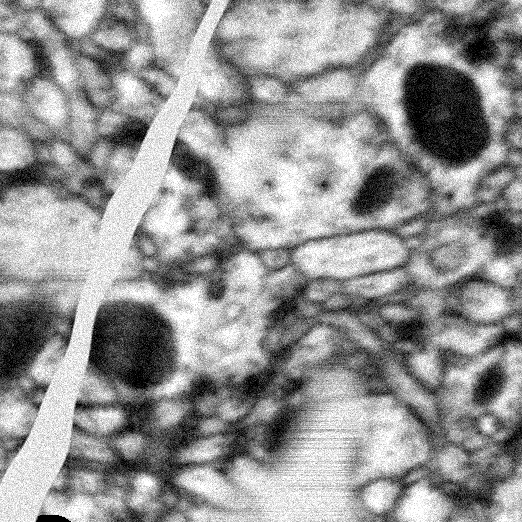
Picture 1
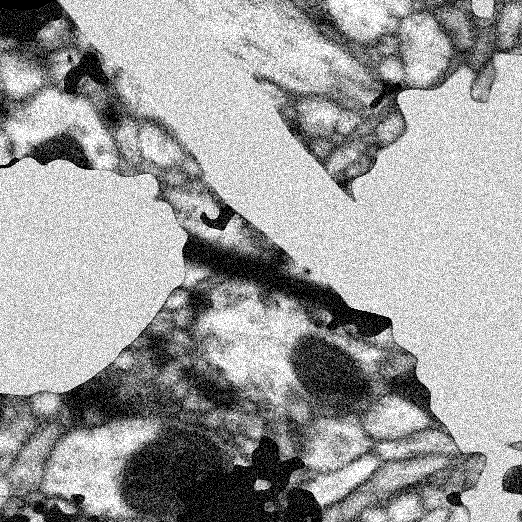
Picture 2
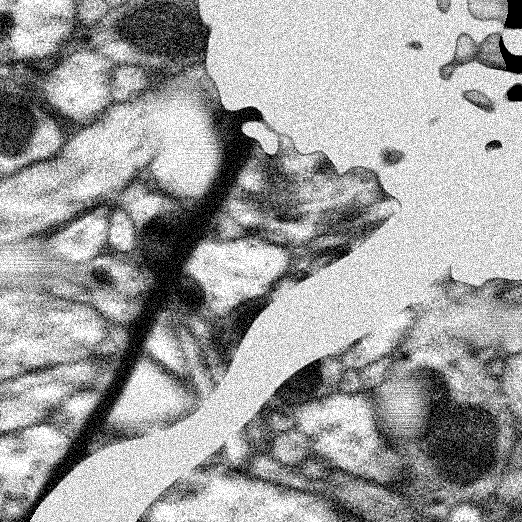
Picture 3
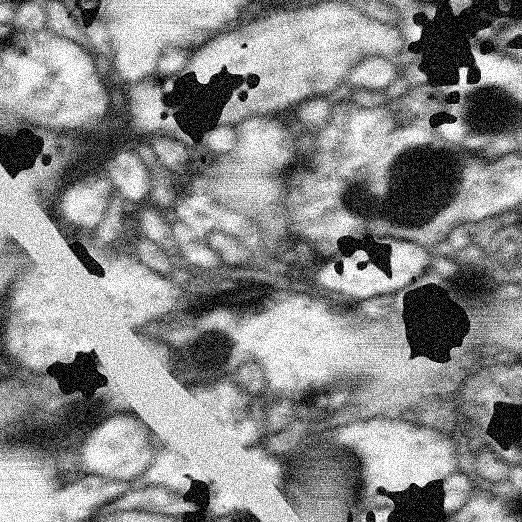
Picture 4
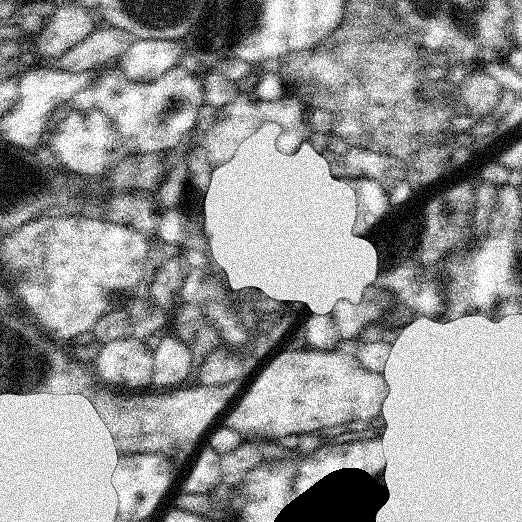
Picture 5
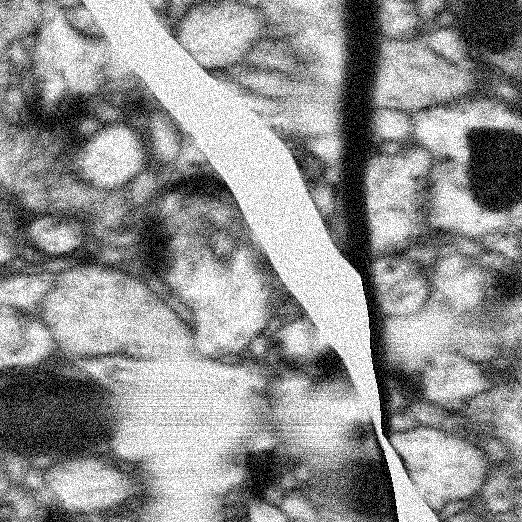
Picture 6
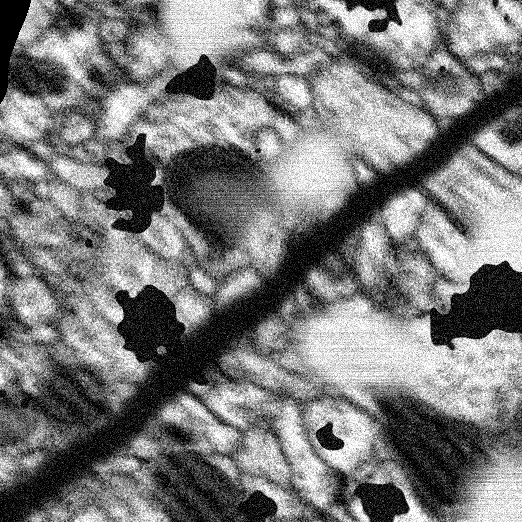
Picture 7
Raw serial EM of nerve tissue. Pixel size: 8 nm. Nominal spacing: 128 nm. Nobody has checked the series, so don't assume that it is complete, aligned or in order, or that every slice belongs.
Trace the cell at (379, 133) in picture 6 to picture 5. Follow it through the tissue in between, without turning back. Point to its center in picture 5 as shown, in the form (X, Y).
(381, 357)

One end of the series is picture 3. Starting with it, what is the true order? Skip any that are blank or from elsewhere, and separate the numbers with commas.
3, 7, 5, 4, 2, 1, 6

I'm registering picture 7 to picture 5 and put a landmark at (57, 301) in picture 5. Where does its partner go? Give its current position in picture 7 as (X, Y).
(488, 353)

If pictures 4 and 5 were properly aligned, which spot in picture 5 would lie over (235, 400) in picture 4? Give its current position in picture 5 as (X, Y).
(163, 119)

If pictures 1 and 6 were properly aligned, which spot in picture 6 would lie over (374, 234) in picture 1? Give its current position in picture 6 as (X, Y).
(394, 267)

